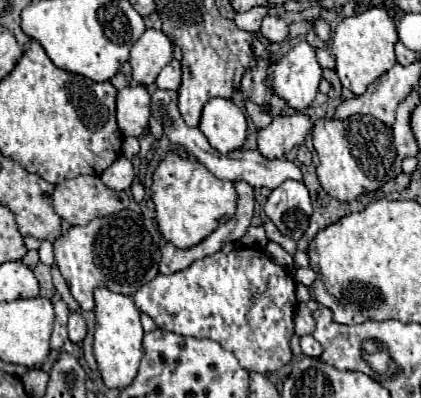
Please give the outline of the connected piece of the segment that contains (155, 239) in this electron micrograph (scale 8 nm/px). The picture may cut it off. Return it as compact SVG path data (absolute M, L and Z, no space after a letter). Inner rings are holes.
M124 209L116 215L92 219L86 227L70 227L54 241L54 259L80 309L92 311L92 291L96 287L106 287L122 295L134 295L142 285L158 275L160 239L162 235L150 217Z

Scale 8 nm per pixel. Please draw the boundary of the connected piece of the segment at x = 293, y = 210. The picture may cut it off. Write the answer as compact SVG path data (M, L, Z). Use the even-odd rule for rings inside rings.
M288 181L274 189L264 207L270 221L292 239L300 239L312 215L308 189L302 181Z

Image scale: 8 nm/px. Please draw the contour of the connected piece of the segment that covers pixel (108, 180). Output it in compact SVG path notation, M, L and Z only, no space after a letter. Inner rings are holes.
M118 157L102 175L100 175L102 183L110 189L116 189L116 191L126 191L130 189L132 185L132 179L134 179L134 169L132 169L132 163L126 159L126 157Z

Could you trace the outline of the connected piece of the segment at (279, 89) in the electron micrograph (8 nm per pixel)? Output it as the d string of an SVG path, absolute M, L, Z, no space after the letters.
M300 41L276 65L272 65L274 91L298 111L314 101L320 79L322 67L318 65L314 47L308 41Z

